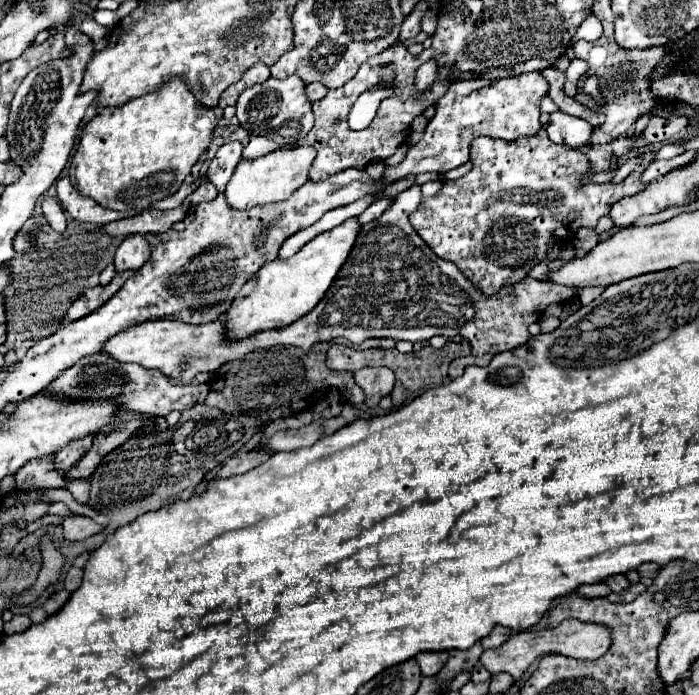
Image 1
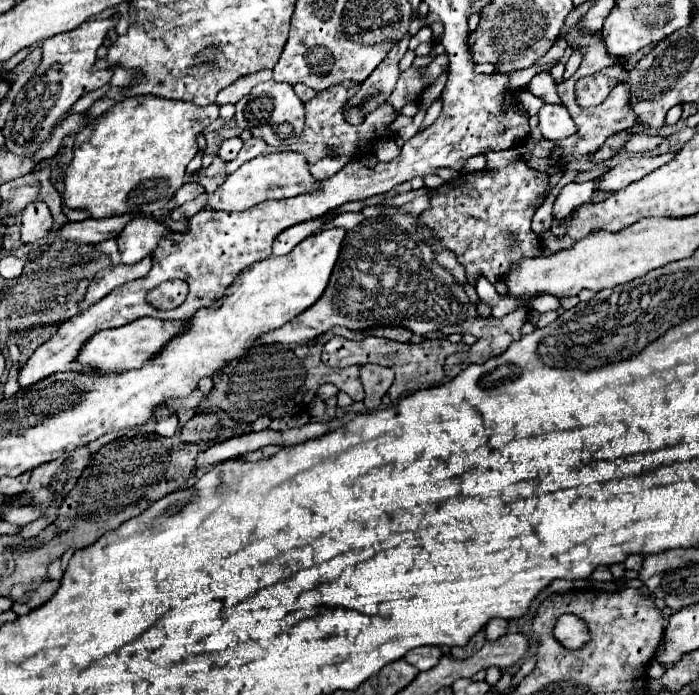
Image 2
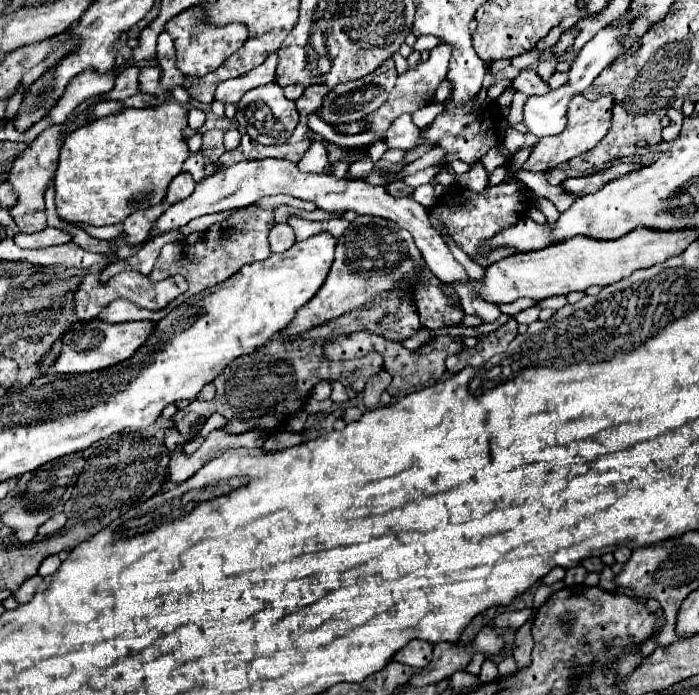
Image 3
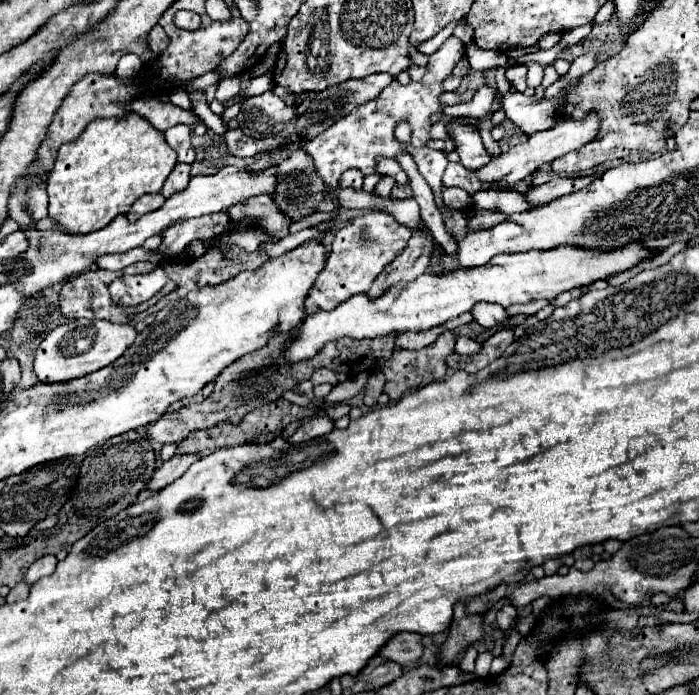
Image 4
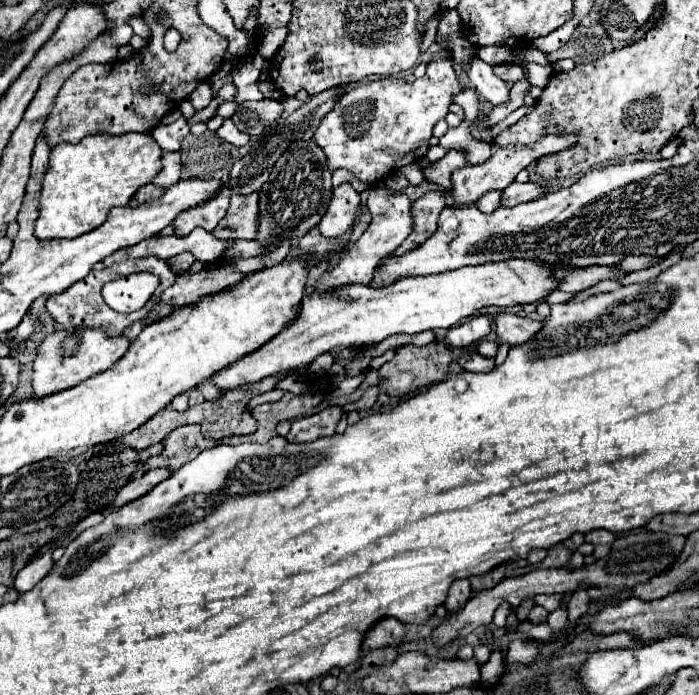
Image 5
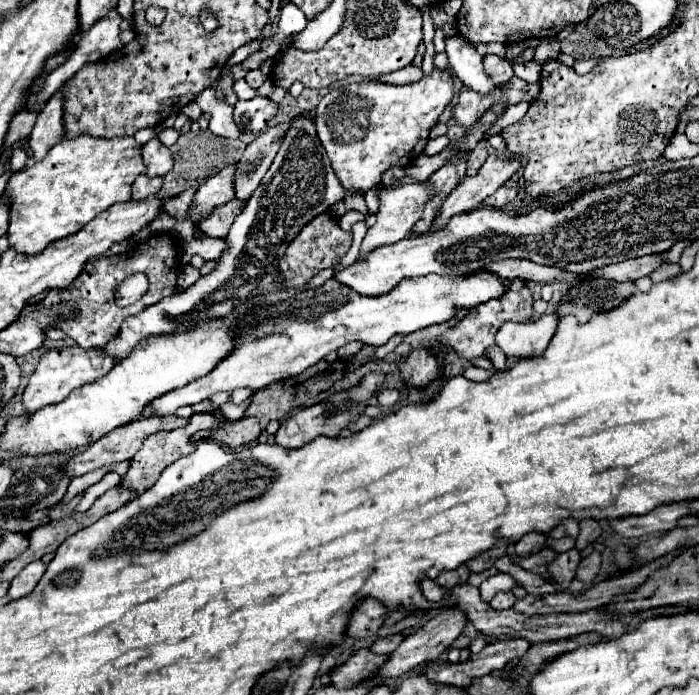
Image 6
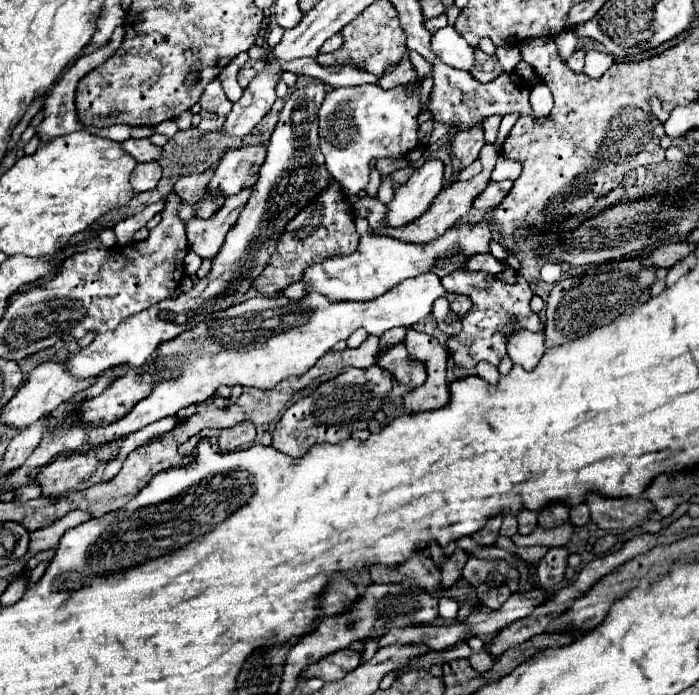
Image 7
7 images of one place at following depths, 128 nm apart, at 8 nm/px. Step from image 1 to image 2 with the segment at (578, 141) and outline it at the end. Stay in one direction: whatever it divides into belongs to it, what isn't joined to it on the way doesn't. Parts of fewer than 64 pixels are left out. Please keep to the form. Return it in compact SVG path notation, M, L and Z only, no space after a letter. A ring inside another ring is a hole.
M544 104L538 112L538 128L546 140L562 140L576 132L576 126L562 104Z

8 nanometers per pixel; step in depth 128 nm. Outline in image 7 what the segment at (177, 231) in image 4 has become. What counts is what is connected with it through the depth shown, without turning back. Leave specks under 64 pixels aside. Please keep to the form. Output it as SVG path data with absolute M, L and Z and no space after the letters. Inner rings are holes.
M246 144L244 148L228 150L216 168L208 190L222 190L226 196L238 194L242 188L252 188L258 180L260 166L266 156L264 144Z

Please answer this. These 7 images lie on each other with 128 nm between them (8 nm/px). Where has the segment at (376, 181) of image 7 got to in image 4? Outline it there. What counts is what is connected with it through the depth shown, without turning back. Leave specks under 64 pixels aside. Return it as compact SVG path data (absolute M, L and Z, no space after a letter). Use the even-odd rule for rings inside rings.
M628 246L612 252L584 252L582 248L552 248L546 252L520 252L520 254L502 254L502 266L480 266L464 268L444 274L424 272L412 282L400 282L390 286L382 296L368 298L366 294L356 294L338 304L334 310L318 310L308 314L300 324L294 340L284 348L284 358L288 364L308 360L316 356L326 342L338 338L378 338L392 332L424 332L434 326L446 324L450 318L456 318L464 312L470 312L478 302L494 302L504 308L512 304L526 304L536 298L556 298L558 294L592 284L596 280L606 280L610 274L624 272L636 266L640 260L652 256L646 248Z

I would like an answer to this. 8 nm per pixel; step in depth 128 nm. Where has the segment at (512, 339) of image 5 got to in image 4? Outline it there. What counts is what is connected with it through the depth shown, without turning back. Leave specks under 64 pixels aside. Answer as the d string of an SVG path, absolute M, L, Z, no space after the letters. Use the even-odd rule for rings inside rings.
M476 304L476 308L472 308L472 316L484 328L506 326L510 322L510 316L498 304Z

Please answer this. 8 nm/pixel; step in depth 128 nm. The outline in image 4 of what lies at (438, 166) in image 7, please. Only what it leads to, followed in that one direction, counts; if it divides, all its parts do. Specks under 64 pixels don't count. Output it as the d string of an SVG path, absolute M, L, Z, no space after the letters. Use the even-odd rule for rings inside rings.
M370 210L354 220L346 222L342 230L336 232L336 238L332 242L332 252L326 260L324 270L316 278L308 298L306 298L306 312L312 314L316 310L332 310L336 304L344 302L348 296L354 296L356 292L368 292L372 280L382 272L386 264L390 264L404 244L408 244L410 230L396 222L388 212Z

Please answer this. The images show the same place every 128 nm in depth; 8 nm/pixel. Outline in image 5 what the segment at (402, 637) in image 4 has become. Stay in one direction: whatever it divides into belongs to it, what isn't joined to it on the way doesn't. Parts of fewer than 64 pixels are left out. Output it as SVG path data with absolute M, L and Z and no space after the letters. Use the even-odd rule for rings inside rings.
M380 618L364 636L362 646L372 650L372 648L382 648L382 646L396 646L400 644L404 636L404 626L400 620L396 618Z

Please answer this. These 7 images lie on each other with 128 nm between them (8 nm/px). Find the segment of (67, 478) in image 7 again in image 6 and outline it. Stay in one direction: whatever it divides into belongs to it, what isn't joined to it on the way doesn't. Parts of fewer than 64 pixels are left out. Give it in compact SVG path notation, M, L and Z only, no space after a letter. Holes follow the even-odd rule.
M172 414L172 416L144 416L144 418L140 418L140 420L134 420L134 422L126 424L126 426L120 426L120 428L112 430L112 432L106 434L104 438L96 440L96 442L90 444L84 452L72 456L72 458L62 466L62 472L64 472L64 476L68 476L68 478L72 480L72 478L76 478L76 476L82 476L82 474L86 474L86 472L90 472L90 470L96 470L96 468L102 468L102 466L108 466L108 464L114 464L114 462L130 460L130 458L140 450L140 446L142 446L142 442L144 442L146 436L150 436L150 434L154 434L154 432L160 432L160 430L174 430L174 428L178 428L178 426L184 426L186 422L188 422L188 420L184 420L184 418L180 418L180 416L174 416L174 414Z

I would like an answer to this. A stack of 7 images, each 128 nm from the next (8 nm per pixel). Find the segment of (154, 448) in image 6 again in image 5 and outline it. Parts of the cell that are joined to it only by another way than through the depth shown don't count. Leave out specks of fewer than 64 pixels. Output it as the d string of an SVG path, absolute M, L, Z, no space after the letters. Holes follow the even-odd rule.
M180 426L174 432L170 432L164 442L162 442L162 454L150 456L146 462L140 466L144 470L154 470L154 468L166 468L170 472L176 472L184 462L195 458L204 448L212 448L216 441L206 439L200 434L200 426Z

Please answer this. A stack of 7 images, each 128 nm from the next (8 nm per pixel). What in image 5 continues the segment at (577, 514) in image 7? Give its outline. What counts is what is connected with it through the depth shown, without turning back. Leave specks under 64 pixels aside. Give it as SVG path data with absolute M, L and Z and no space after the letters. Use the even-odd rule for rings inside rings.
M590 530L588 534L584 534L584 540L590 544L612 544L614 542L614 534L608 530Z

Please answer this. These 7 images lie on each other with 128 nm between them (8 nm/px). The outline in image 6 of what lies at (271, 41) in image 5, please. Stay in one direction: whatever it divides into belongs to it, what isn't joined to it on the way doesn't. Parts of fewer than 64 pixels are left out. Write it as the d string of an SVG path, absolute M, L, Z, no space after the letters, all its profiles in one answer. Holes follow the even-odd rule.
M292 2L282 4L280 14L278 14L278 30L274 32L274 40L284 42L288 34L304 30L304 24L306 24L306 16L296 4L292 4Z

